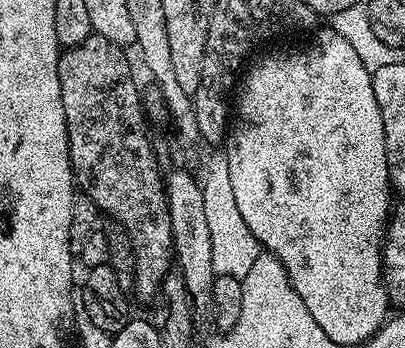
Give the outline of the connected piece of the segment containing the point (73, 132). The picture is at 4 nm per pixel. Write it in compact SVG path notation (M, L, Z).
M96 34L88 36L83 42L76 44L74 48L65 48L57 57L57 73L59 74L59 94L63 98L63 114L67 122L67 138L69 139L69 161L73 167L73 178L76 187L82 192L86 192L95 202L95 206L105 215L115 220L120 227L124 228L131 238L131 244L134 247L135 254L135 278L132 291L138 293L145 299L145 302L152 301L157 295L159 286L163 282L163 278L174 267L175 257L173 255L173 235L171 234L171 214L167 206L167 198L165 197L165 181L163 179L162 169L157 163L157 154L155 151L154 141L149 141L149 128L147 123L147 108L143 103L142 89L137 89L137 84L133 81L133 64L130 57L127 56L121 60L122 54L126 49L122 45L111 42L107 38Z

